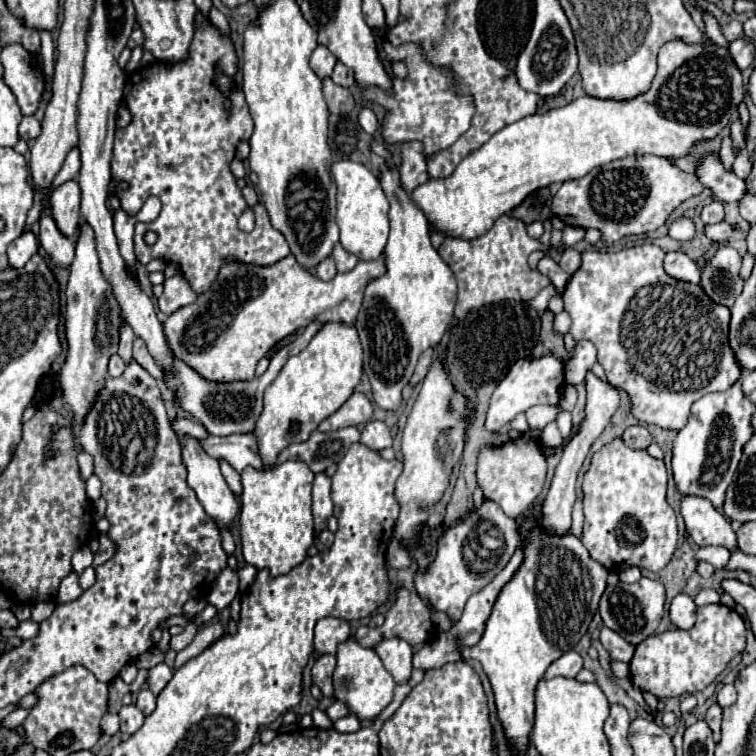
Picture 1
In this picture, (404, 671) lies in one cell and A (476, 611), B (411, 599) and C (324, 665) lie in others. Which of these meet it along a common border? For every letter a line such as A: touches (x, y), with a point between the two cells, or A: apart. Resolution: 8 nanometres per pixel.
A: touches (411, 662)
B: touches (394, 637)
C: apart

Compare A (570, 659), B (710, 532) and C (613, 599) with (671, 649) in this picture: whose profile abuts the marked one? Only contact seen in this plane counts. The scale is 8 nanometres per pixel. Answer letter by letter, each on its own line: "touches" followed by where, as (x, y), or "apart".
A: apart
B: apart
C: touches (644, 639)

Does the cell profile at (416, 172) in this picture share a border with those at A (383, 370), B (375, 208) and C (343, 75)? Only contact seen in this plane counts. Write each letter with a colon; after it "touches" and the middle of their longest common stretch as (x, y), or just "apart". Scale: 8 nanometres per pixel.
A: touches (400, 182)
B: apart
C: apart

